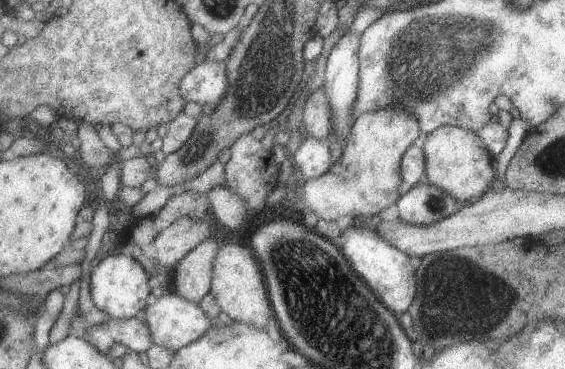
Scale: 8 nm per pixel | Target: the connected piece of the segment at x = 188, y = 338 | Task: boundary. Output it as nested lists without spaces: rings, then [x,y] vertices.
[[[165,292],[159,298],[153,299],[142,317],[148,323],[155,343],[173,349],[177,353],[183,347],[196,343],[201,337],[204,337],[216,323],[200,304],[191,302],[176,292]]]

